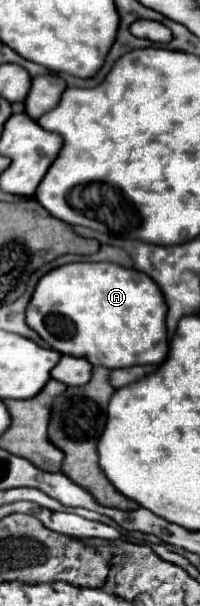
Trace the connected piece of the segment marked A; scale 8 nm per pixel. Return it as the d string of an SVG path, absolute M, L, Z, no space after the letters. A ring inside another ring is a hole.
M67 263L45 273L27 305L27 325L39 333L39 337L55 351L73 357L85 357L91 365L103 365L107 369L161 363L167 357L167 329L165 329L167 305L165 299L149 275L137 269L125 269L115 263Z

